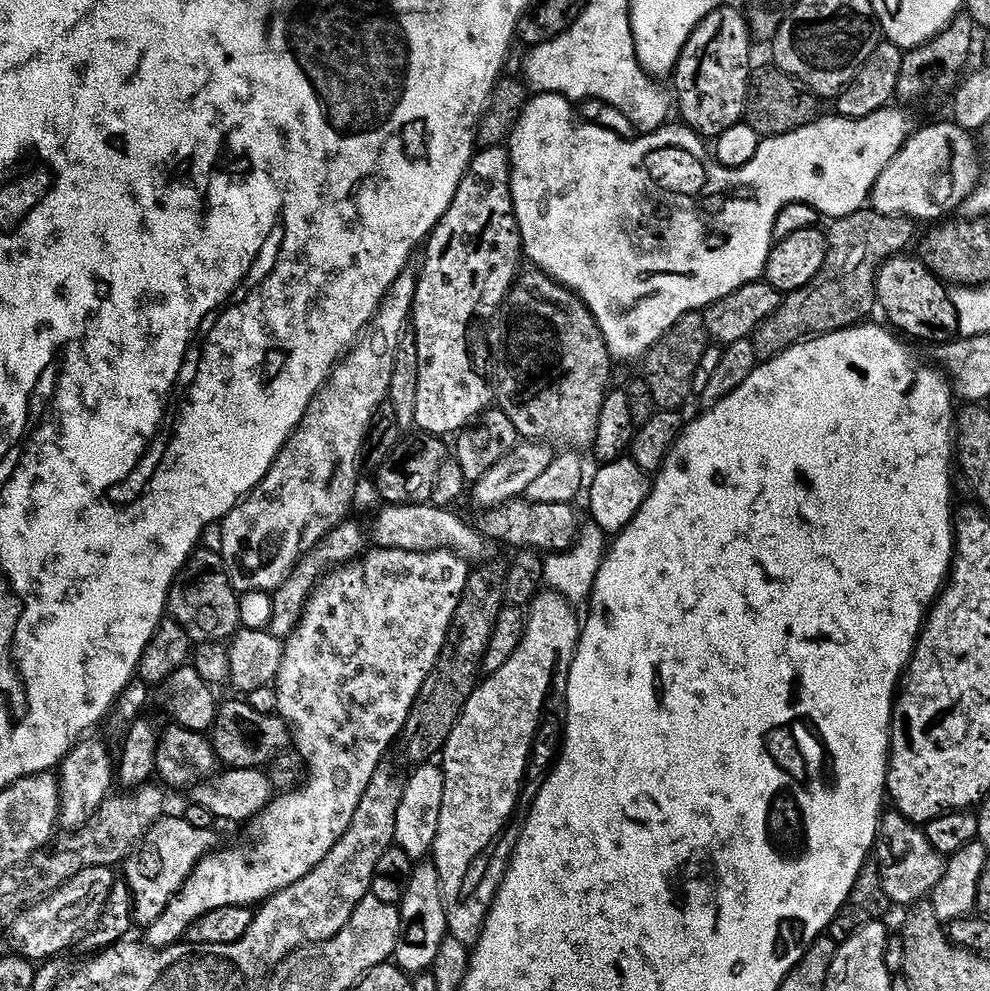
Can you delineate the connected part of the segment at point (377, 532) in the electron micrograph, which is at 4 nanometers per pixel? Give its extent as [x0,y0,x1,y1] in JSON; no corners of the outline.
[370,504,489,562]

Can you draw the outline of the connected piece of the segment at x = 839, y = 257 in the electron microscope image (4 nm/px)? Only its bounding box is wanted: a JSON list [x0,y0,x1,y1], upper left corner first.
[750,210,914,361]

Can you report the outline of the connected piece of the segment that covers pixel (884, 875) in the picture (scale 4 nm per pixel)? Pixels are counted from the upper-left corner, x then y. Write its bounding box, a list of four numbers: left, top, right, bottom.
[874,810,946,906]

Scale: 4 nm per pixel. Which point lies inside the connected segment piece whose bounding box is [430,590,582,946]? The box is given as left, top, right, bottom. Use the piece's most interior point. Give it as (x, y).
(487, 753)

